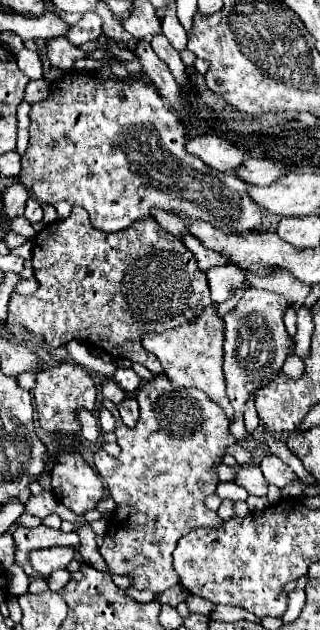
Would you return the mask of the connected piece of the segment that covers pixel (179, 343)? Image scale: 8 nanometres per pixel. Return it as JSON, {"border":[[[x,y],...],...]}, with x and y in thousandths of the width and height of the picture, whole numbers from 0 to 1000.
{"border":[[[678,483],[647,486],[609,508],[553,517],[528,527],[459,527],[441,533],[441,546],[459,559],[484,562],[534,606],[559,616],[603,616],[616,613],[634,619],[672,641],[684,641],[703,657],[722,663],[722,638],[703,625],[703,600],[697,600],[697,524],[703,511],[678,498]]]}

